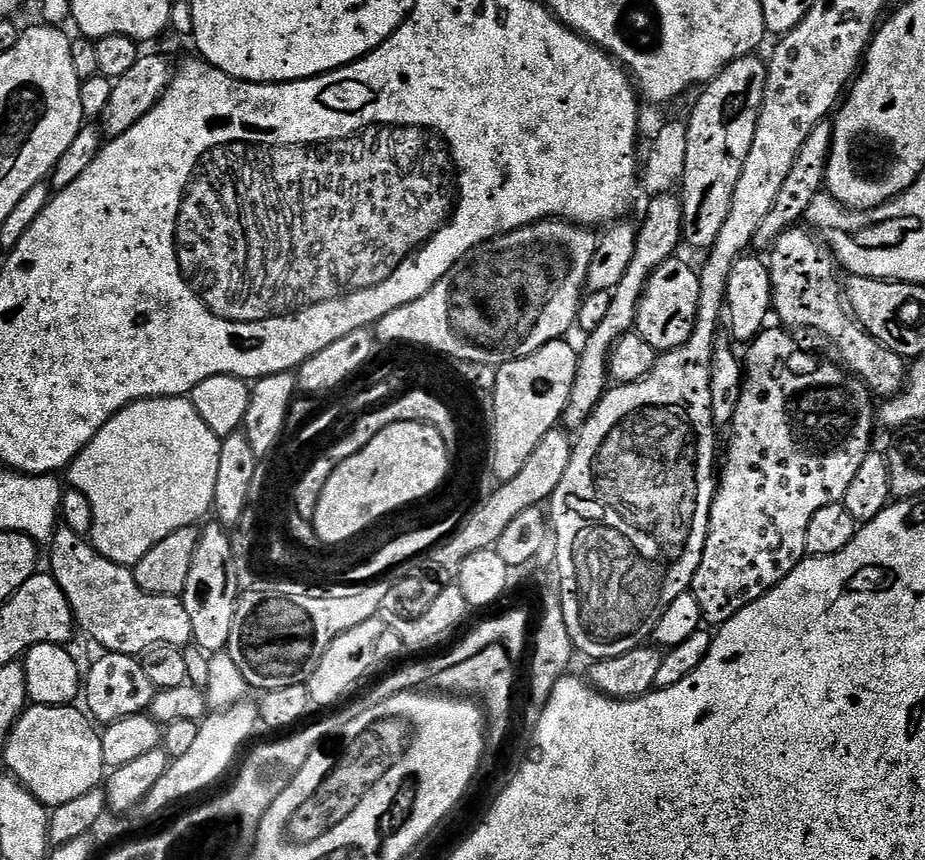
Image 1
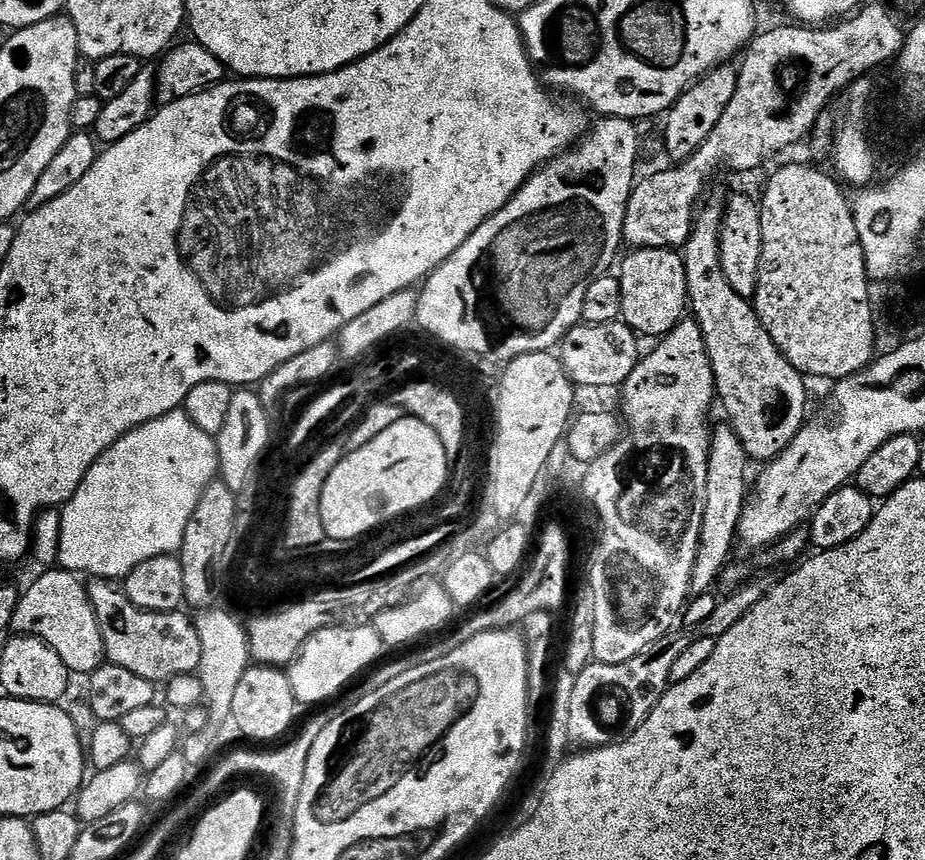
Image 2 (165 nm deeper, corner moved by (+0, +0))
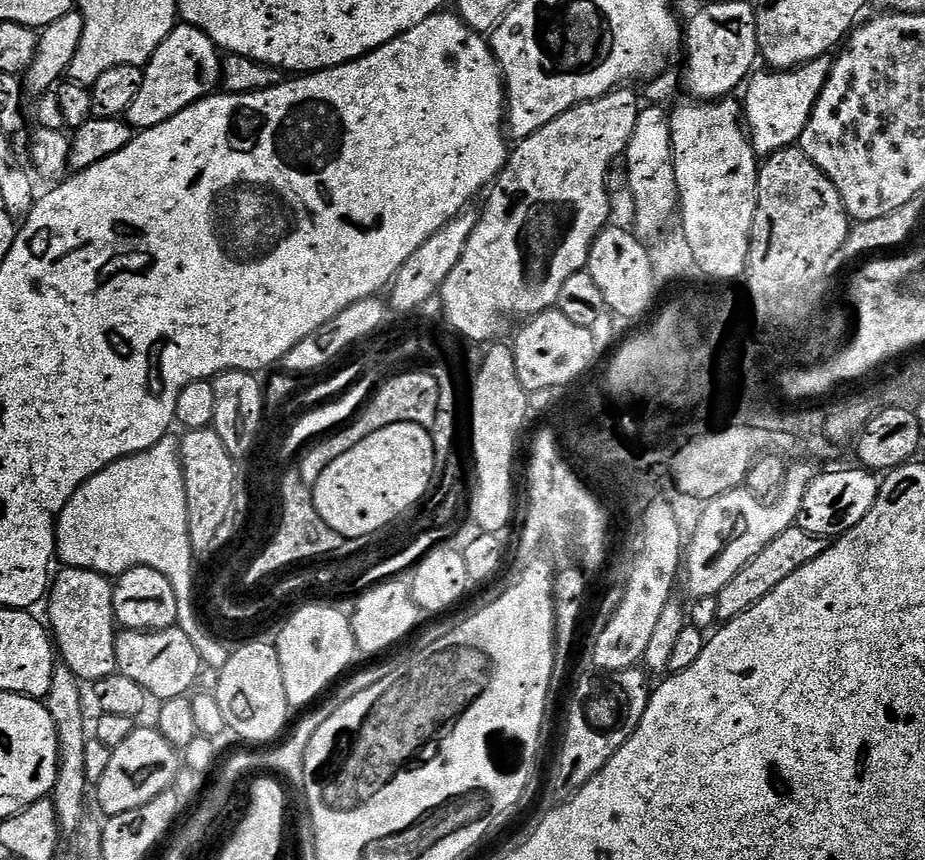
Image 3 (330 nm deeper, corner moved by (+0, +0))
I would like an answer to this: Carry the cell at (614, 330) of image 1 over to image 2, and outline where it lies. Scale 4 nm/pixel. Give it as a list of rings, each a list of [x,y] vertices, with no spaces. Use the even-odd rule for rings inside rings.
[[[732,66],[712,69],[689,86],[668,109],[662,135],[672,162],[690,158],[706,142],[706,138],[710,138],[714,126],[718,126],[718,118],[722,118],[726,106],[730,106],[730,98],[734,98],[736,74],[737,69]]]

